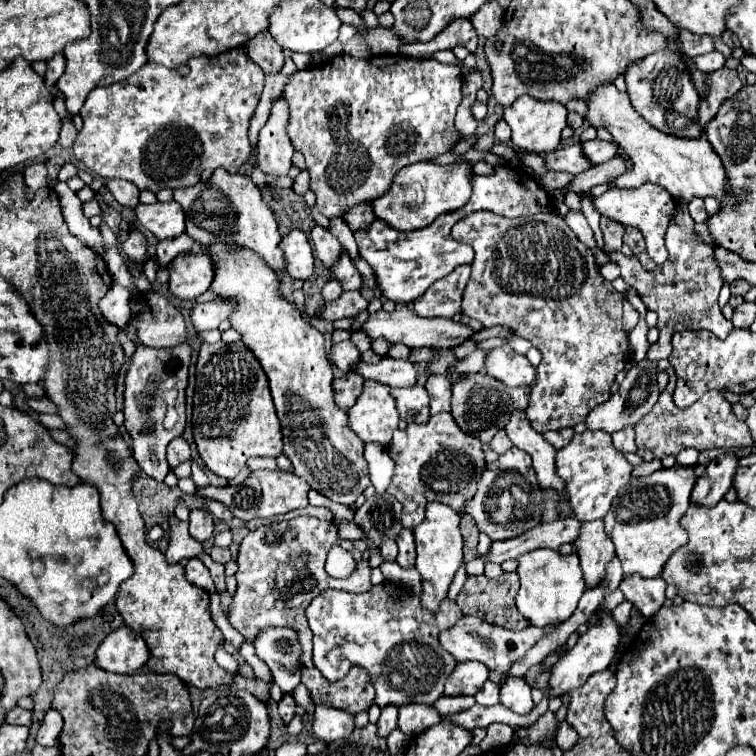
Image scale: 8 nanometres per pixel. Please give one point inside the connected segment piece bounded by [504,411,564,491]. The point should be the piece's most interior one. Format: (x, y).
(521, 434)

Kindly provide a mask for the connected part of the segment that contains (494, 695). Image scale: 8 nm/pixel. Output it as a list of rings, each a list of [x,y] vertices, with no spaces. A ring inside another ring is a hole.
[[[486,681],[484,687],[476,693],[476,703],[480,705],[496,705],[498,703],[498,693],[500,693],[500,685]]]

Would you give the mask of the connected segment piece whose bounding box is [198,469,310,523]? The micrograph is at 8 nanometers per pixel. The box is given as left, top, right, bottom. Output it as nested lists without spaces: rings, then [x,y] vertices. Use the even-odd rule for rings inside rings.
[[[260,469],[260,471],[252,471],[252,475],[246,481],[242,481],[240,485],[226,485],[226,487],[210,485],[206,489],[198,489],[198,495],[224,503],[236,519],[248,523],[258,517],[266,519],[266,517],[274,517],[274,515],[284,515],[294,509],[304,509],[308,505],[308,497],[306,497],[308,491],[310,491],[310,485],[304,479],[296,477],[292,471]]]

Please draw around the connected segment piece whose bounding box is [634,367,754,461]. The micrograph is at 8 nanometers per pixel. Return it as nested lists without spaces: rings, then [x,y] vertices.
[[[668,367],[666,373],[668,373],[670,381],[668,381],[666,389],[660,393],[656,407],[634,427],[638,455],[642,455],[644,461],[662,459],[666,455],[678,455],[682,449],[688,449],[688,447],[704,451],[704,449],[714,449],[714,447],[748,447],[754,443],[754,439],[748,431],[748,425],[734,417],[730,403],[716,389],[706,391],[702,399],[698,399],[694,405],[690,405],[686,409],[676,407],[676,403],[672,401],[676,375],[674,375],[672,367]]]

